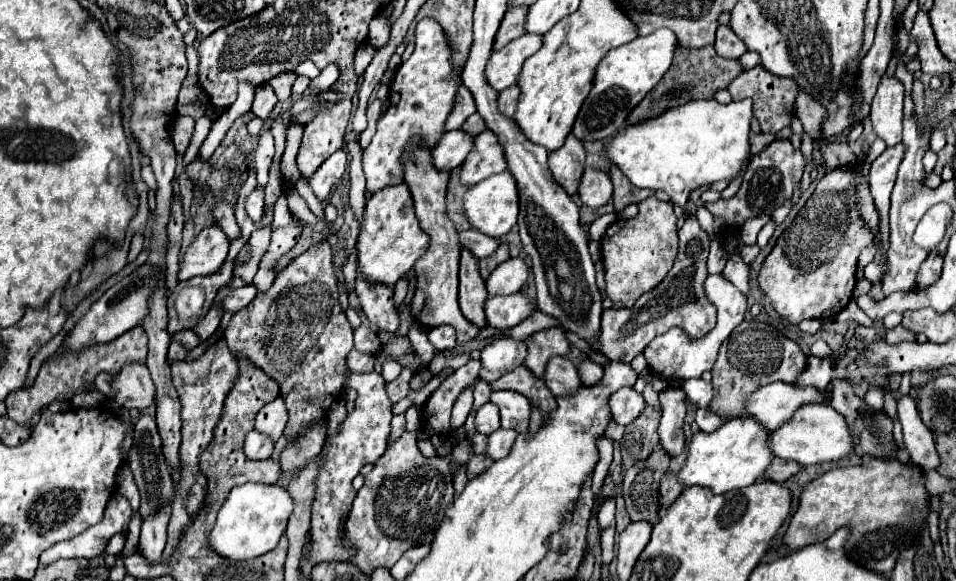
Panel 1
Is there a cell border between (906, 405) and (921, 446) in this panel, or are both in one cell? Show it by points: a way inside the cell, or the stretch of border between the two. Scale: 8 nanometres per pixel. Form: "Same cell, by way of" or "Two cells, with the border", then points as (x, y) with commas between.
Same cell, by way of (919, 445)

